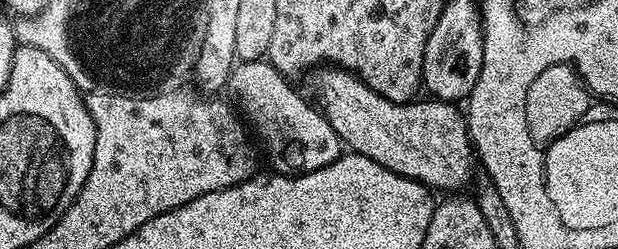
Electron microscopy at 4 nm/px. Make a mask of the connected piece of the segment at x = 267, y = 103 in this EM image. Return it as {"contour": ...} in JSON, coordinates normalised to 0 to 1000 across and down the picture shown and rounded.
{"contour":[[[422,241],[417,249],[392,249],[383,245],[382,261],[375,273],[375,301],[369,309],[369,337],[367,357],[371,365],[375,361],[375,378],[379,390],[382,390],[380,422],[385,430],[387,454],[393,462],[393,470],[398,478],[400,502],[406,510],[406,518],[411,526],[414,518],[413,550],[417,558],[421,550],[419,582],[424,590],[427,582],[427,602],[430,614],[434,614],[434,651],[442,687],[448,699],[500,699],[502,691],[508,691],[515,675],[528,675],[528,659],[534,659],[542,635],[550,631],[553,614],[553,574],[550,566],[550,550],[544,542],[540,530],[540,514],[534,514],[534,498],[526,482],[523,454],[510,422],[498,426],[498,410],[495,398],[490,394],[489,382],[484,378],[482,365],[477,361],[474,333],[468,325],[468,317],[461,313],[460,301],[453,297],[450,289],[450,273],[443,273],[440,265],[440,253],[432,241]]]}

